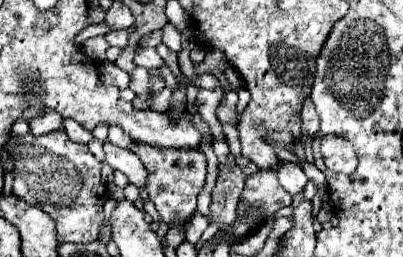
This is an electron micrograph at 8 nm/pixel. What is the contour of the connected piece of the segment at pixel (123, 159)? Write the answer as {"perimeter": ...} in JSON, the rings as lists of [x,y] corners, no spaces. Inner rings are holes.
{"perimeter":[[[108,140],[104,142],[104,154],[106,154],[106,162],[114,168],[114,170],[120,170],[128,176],[130,184],[138,186],[138,188],[144,188],[146,186],[146,178],[148,178],[148,172],[144,168],[144,164],[140,162],[140,158],[130,152],[130,150],[124,150],[124,148],[118,148],[118,146],[112,146]]]}

